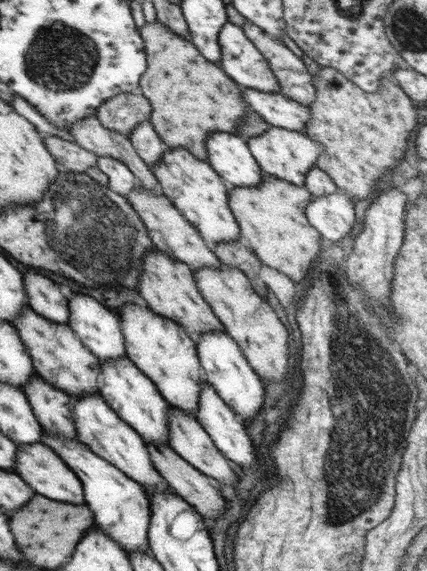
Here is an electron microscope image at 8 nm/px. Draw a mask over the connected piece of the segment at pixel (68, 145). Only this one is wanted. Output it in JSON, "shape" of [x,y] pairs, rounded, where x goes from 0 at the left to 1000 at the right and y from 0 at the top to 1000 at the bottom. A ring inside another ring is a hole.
{"shape":[[[122,236],[101,238],[101,245],[110,263],[148,298],[199,303],[208,292],[225,289],[230,273],[220,266],[208,266],[162,245]]]}

